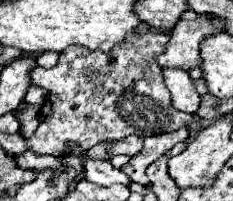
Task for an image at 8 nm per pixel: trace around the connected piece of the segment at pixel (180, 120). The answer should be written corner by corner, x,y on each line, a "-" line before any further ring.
156,30
130,32
126,34
124,42
116,44
110,52
90,52
82,46
68,46
60,54
60,60
54,68
44,70
38,66
36,72
32,72
32,82
36,86
46,88
48,98
38,114
40,124
36,132
26,140
28,148
36,154
64,156
70,150
70,144
78,144
82,150
90,150
92,146
104,140
124,140
130,134
144,138
144,136
176,130
182,124
190,126
192,114
176,112
176,108
172,108
168,88
162,80
162,68
156,64
156,56
164,50
166,42
168,42
166,32
156,32

